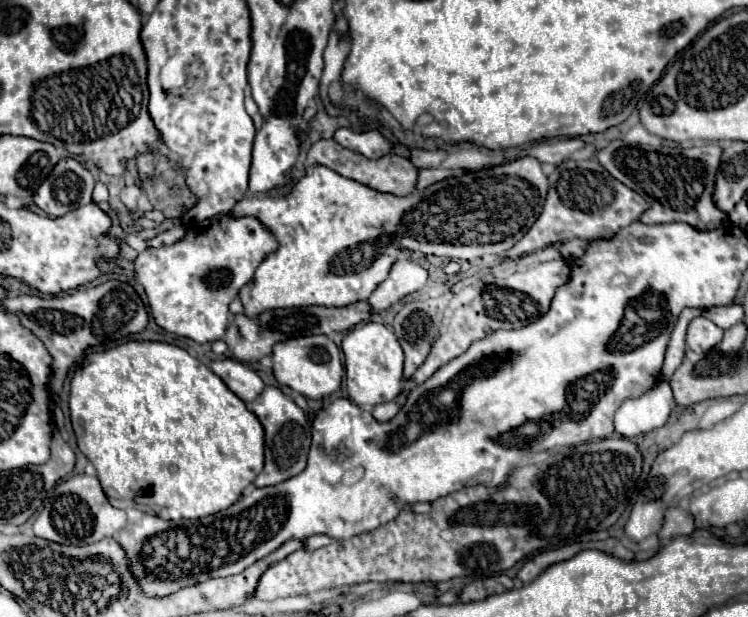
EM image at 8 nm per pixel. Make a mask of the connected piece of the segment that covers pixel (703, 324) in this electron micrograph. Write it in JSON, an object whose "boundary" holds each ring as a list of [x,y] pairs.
{"boundary":[[[697,316],[691,320],[687,330],[687,346],[693,352],[707,352],[717,346],[723,338],[723,328],[707,320],[705,316]]]}

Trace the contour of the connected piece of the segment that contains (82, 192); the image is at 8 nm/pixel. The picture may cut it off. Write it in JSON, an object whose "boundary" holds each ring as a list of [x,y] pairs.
{"boundary":[[[63,158],[55,164],[47,180],[35,190],[33,204],[49,216],[63,216],[91,202],[95,180],[75,158]]]}

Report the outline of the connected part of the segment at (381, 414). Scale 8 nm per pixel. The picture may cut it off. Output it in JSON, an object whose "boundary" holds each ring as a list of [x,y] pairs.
{"boundary":[[[391,402],[379,404],[379,406],[373,408],[373,416],[375,416],[377,420],[389,420],[389,418],[393,418],[397,412],[399,412],[399,406],[397,406],[397,404],[391,404]]]}

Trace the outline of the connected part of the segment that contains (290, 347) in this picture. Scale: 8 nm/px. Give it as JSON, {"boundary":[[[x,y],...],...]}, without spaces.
{"boundary":[[[299,336],[289,338],[273,348],[273,372],[279,384],[289,386],[297,392],[301,392],[307,398],[319,400],[327,394],[333,394],[341,386],[343,378],[343,364],[341,354],[335,342],[327,336]]]}

